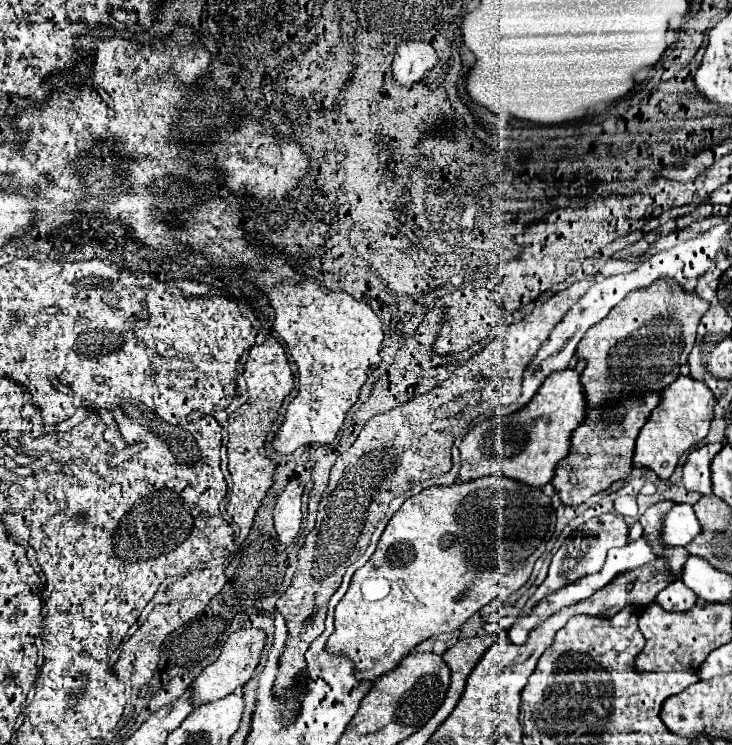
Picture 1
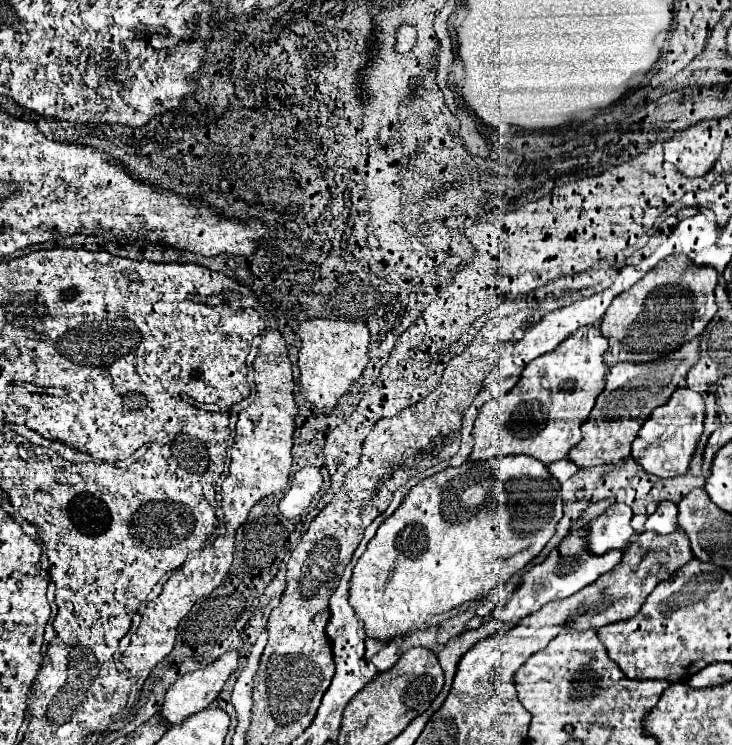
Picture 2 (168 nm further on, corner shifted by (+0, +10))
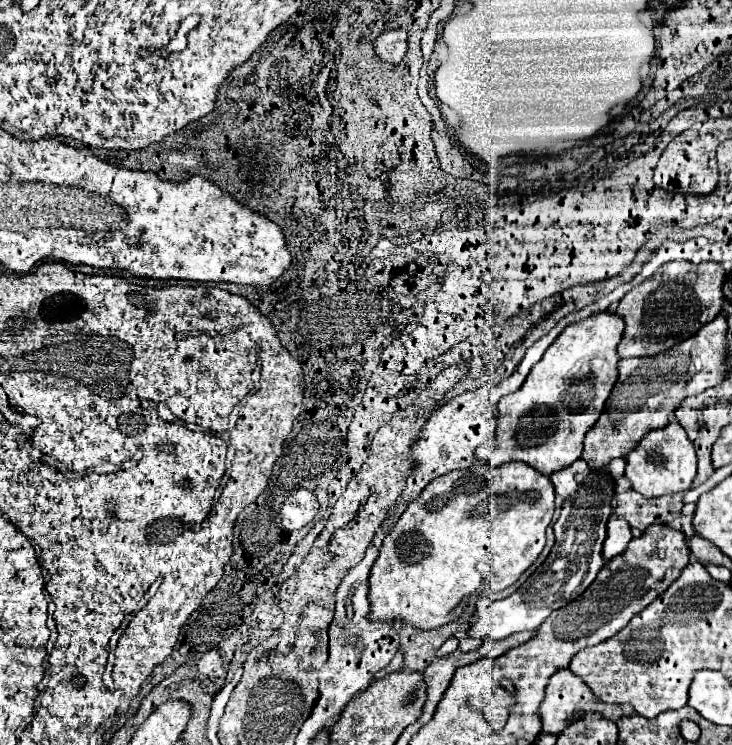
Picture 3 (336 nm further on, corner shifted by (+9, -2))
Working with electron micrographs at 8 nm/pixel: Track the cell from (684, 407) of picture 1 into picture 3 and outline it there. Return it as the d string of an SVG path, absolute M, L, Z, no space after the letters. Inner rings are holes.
M671 418L665 428L651 430L629 454L627 454L627 468L625 476L631 482L633 490L647 498L657 498L665 494L675 494L689 490L695 470L697 470L697 458L693 444L689 442L683 426L677 422L677 418Z

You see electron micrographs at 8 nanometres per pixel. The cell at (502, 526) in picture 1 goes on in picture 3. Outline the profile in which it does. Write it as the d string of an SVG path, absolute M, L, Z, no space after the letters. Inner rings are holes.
M507 462L497 468L473 464L467 470L453 470L431 480L419 498L407 506L379 548L379 558L375 560L367 582L367 618L373 622L401 620L419 630L433 630L453 622L453 618L443 618L461 612L467 598L485 594L487 590L501 592L519 580L541 554L545 546L545 530L551 524L553 512L555 490L551 480L523 462Z

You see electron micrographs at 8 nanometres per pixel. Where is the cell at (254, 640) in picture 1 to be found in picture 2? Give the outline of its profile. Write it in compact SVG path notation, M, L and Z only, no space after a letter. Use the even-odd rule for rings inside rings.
M230 650L226 652L220 660L216 660L214 664L202 668L202 670L196 670L196 672L188 672L184 674L180 680L176 680L176 684L172 684L172 688L168 688L166 696L164 696L164 704L162 704L162 710L158 712L158 716L168 722L170 726L178 726L182 724L188 716L208 708L220 694L220 688L224 686L224 682L230 678L230 674L238 668L238 652Z

